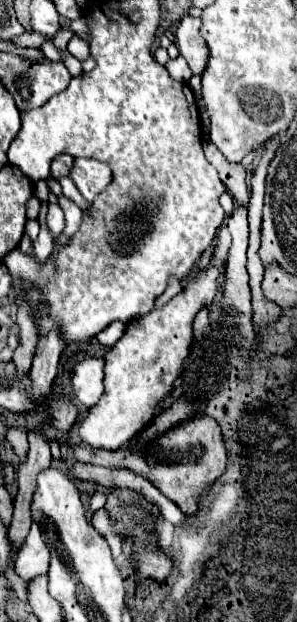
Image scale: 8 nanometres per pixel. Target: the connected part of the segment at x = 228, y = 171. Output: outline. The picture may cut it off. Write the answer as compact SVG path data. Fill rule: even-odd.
M203 140L203 146L205 148L205 156L207 160L217 168L223 184L227 186L229 194L235 198L237 206L241 204L247 204L249 202L249 190L247 190L247 184L245 184L245 168L241 164L231 164L225 160L225 156L221 156L215 148L215 144L211 144L211 140Z

